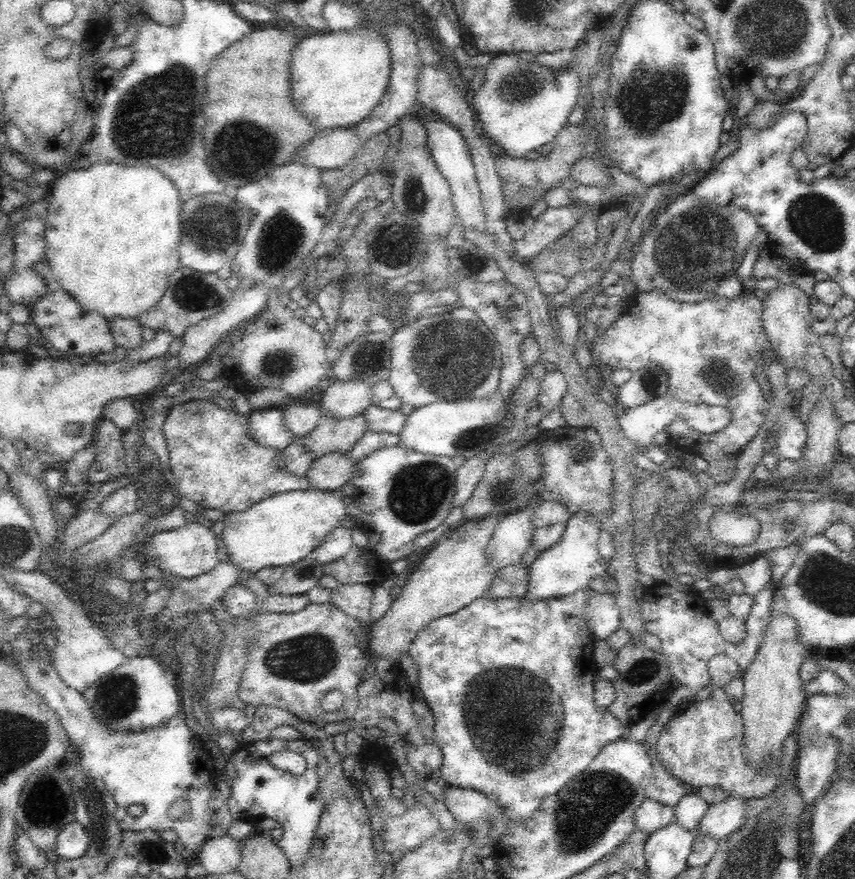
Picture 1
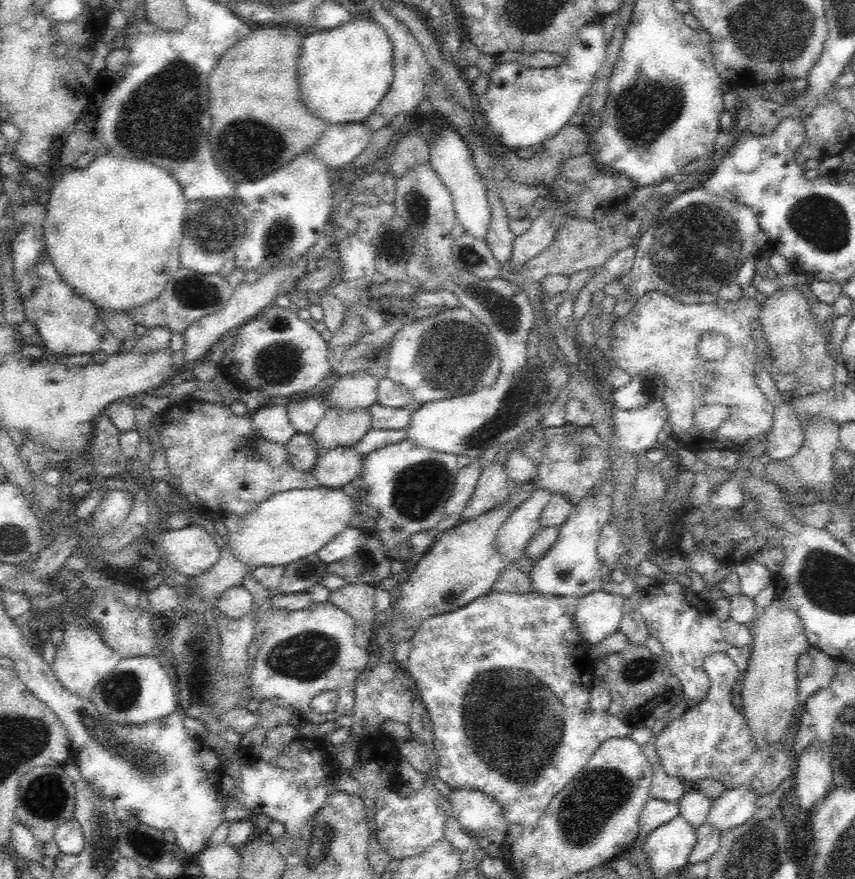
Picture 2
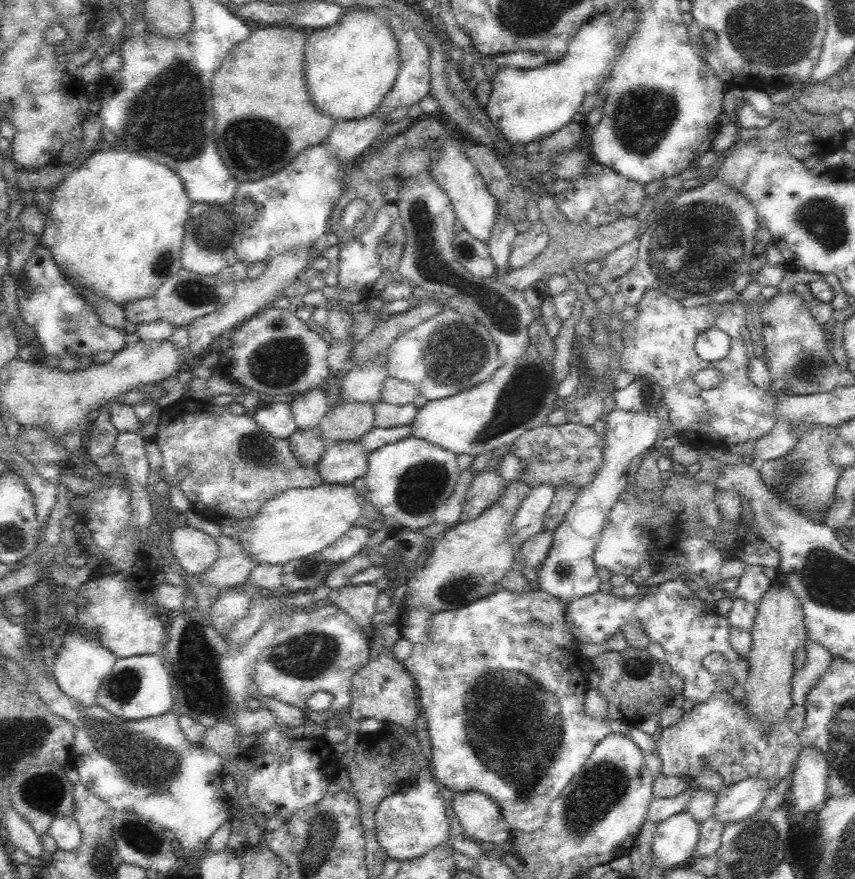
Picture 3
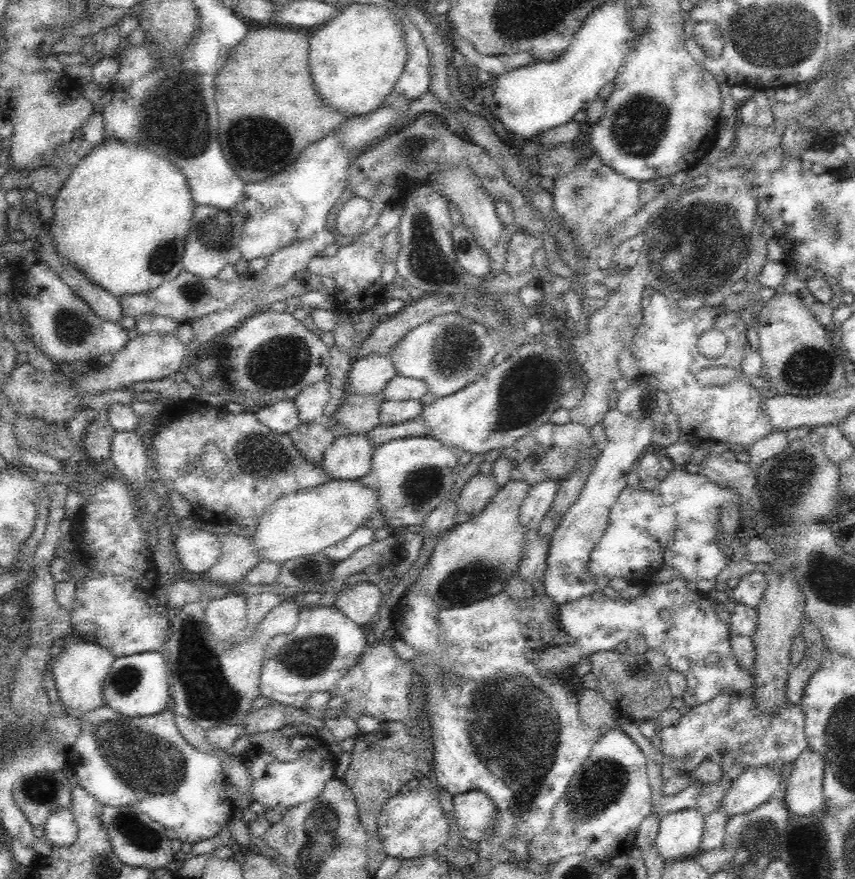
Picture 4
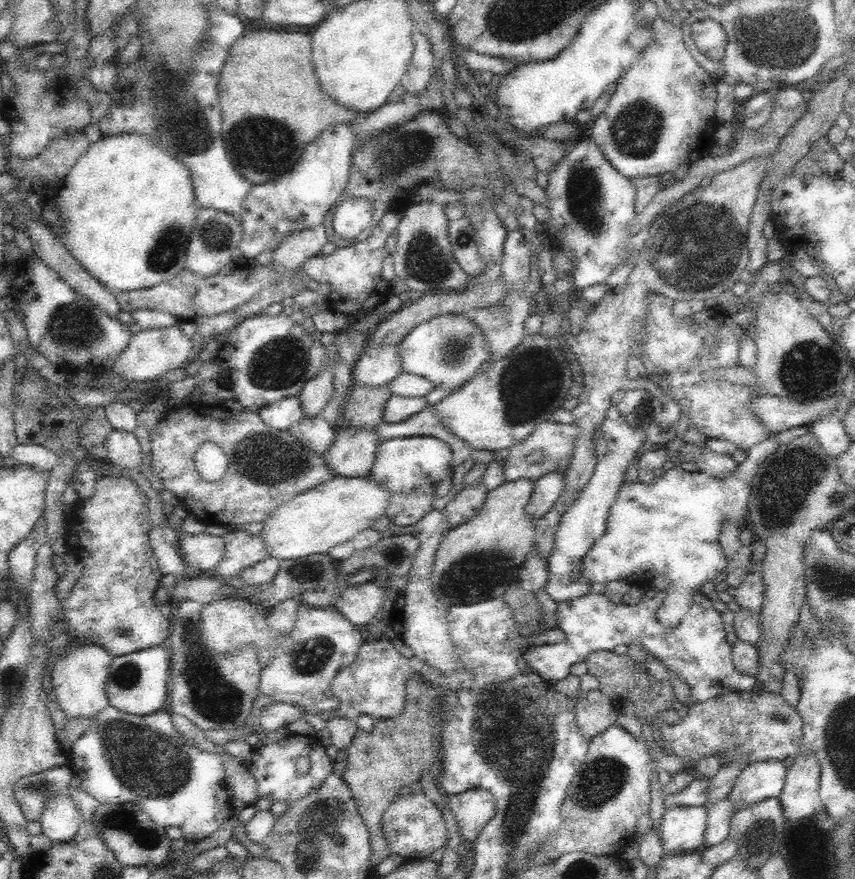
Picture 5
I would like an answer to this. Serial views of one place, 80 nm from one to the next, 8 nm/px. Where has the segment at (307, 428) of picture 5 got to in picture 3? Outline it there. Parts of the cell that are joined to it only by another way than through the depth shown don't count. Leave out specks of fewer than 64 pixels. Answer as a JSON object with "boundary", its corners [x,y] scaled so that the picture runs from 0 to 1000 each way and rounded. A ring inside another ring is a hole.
{"boundary":[[[349,488],[337,498],[342,515],[359,532],[370,532],[380,513],[380,502],[372,488]]]}

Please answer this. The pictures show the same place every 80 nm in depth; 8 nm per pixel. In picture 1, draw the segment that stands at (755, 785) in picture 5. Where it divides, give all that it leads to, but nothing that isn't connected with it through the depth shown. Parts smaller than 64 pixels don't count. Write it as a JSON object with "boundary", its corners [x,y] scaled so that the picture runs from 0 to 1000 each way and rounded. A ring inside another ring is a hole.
{"boundary":[[[851,904],[847,910],[829,915],[816,937],[816,948],[840,957],[854,951],[871,936],[873,914],[873,909]]]}

